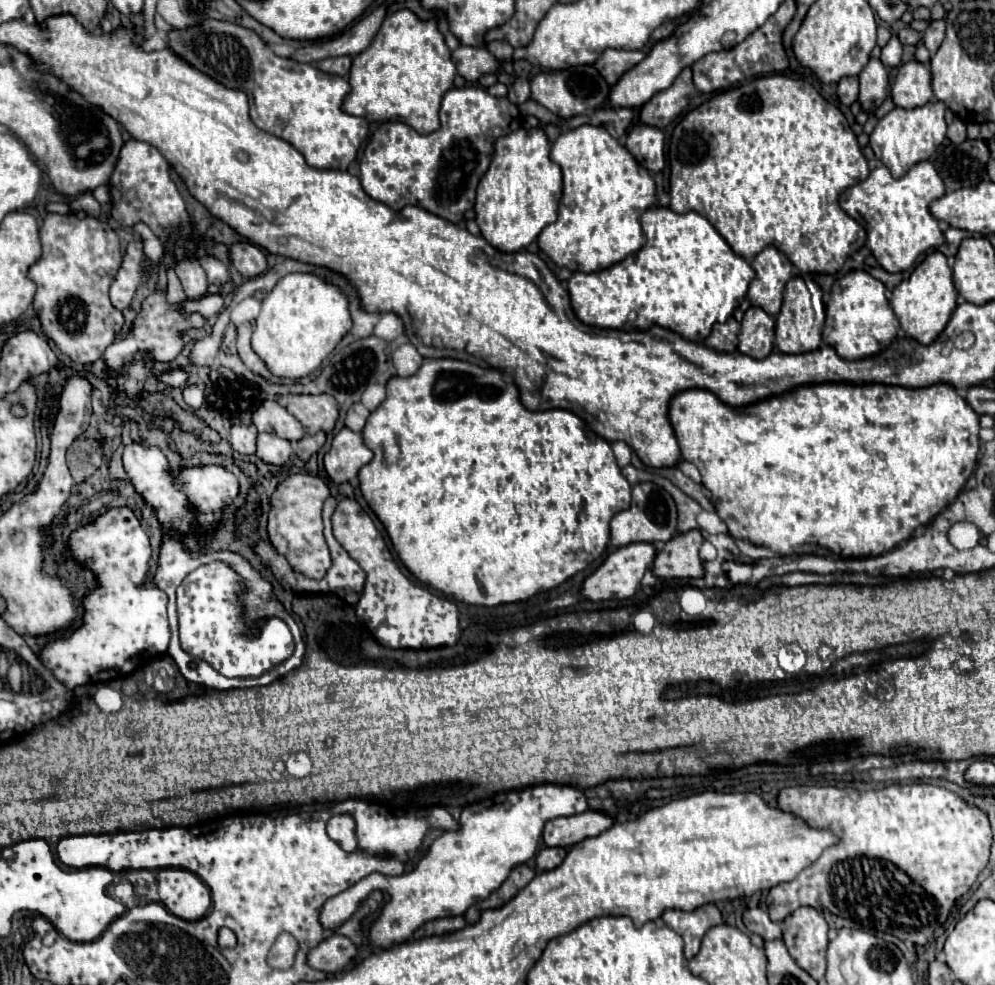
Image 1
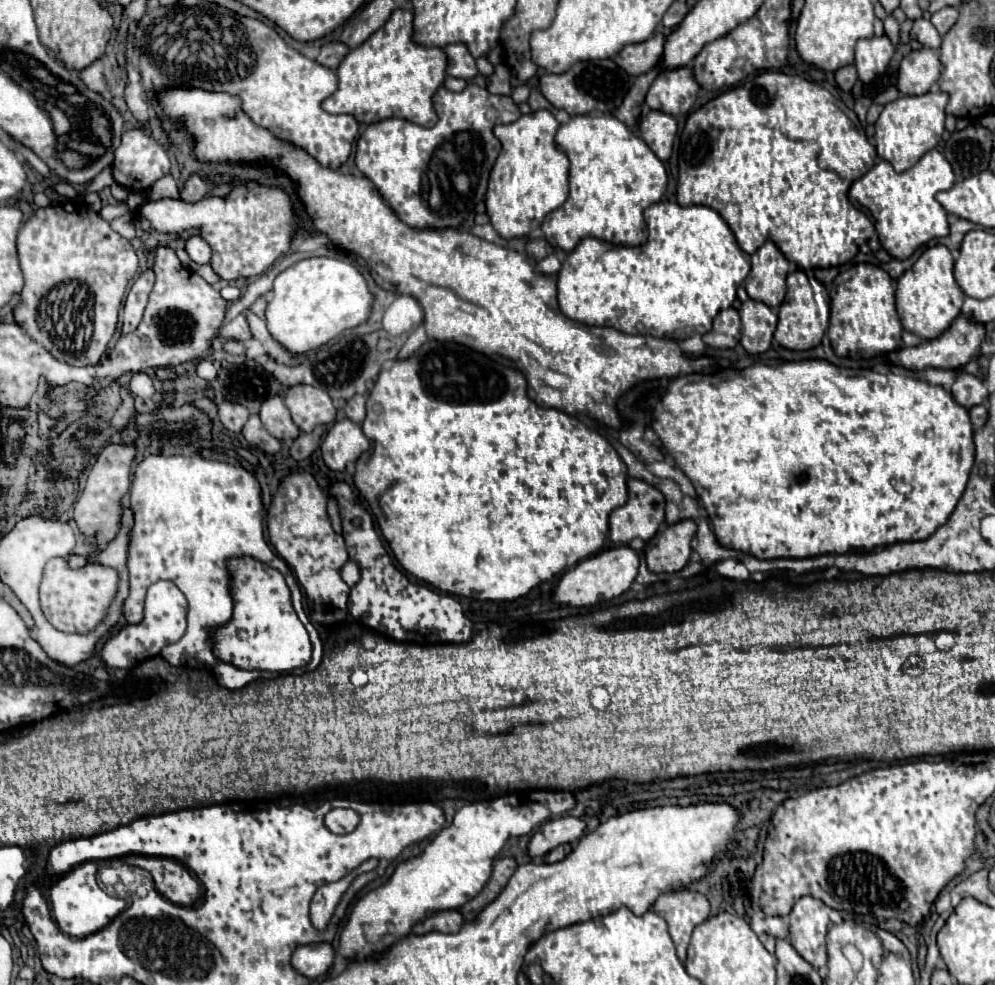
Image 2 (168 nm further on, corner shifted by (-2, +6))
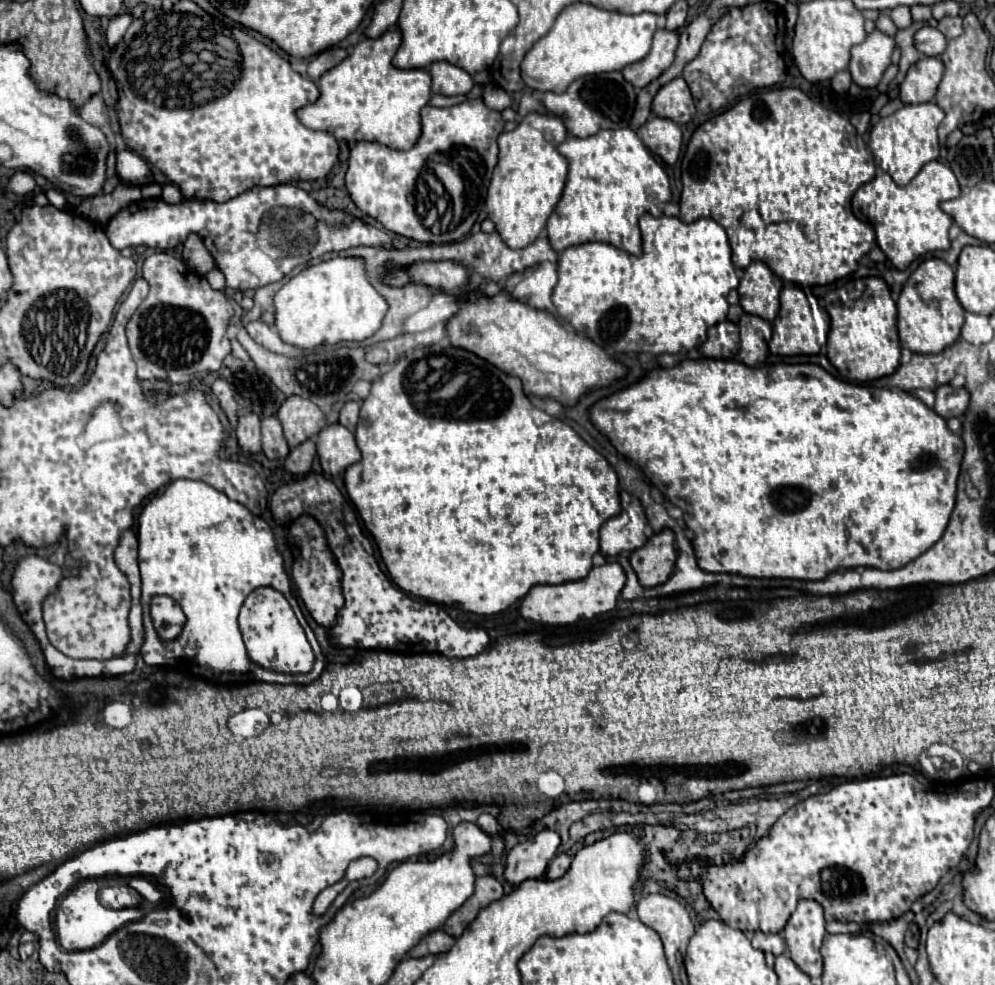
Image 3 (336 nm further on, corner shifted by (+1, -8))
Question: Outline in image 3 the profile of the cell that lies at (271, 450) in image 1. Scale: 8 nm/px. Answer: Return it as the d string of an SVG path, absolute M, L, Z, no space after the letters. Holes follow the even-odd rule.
M254 412L240 416L236 426L236 436L244 452L250 452L250 454L260 452L260 416Z

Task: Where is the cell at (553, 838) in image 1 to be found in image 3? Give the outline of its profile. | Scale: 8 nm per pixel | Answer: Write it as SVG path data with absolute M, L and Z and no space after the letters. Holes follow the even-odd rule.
M542 830L526 842L516 844L506 856L504 880L512 886L522 884L524 880L536 880L544 874L550 858L554 858L560 846L560 836L552 830Z

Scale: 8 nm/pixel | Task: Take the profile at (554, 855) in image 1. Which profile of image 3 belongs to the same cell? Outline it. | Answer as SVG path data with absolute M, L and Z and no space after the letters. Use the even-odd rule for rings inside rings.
M560 852L560 854L558 854L558 856L556 856L552 862L550 862L550 866L548 866L548 870L546 870L546 876L548 876L550 880L562 878L562 876L568 872L570 862L572 862L572 858L570 858L568 854Z

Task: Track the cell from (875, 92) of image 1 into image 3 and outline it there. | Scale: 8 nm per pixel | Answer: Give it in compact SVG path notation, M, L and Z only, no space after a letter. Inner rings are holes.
M872 30L866 34L866 40L862 44L856 44L852 48L850 58L850 74L852 80L862 88L874 88L884 70L890 66L890 56L894 50L894 38L880 30Z

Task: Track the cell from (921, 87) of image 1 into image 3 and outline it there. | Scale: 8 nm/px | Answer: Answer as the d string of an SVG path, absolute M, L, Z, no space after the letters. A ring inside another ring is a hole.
M922 56L906 72L904 82L900 84L900 100L910 102L930 102L938 90L938 84L944 74L944 64L940 58Z

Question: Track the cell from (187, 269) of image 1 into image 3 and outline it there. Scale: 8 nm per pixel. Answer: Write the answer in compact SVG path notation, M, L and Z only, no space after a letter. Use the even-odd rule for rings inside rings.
M190 234L190 236L186 238L182 256L184 256L184 262L186 262L194 272L198 272L198 274L206 274L206 272L210 272L210 270L216 266L212 254L206 250L206 246L202 244L202 240L200 240L198 234Z

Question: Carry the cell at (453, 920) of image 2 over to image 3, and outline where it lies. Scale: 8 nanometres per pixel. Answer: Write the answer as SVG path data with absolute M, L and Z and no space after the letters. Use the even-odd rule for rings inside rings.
M434 930L426 938L422 938L422 942L414 950L410 950L410 956L420 958L426 954L442 954L448 952L452 946L454 946L452 936L448 936L444 930Z

